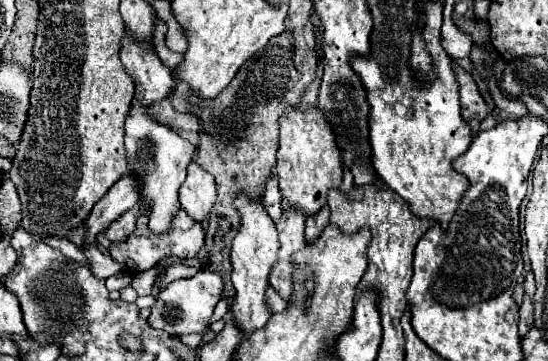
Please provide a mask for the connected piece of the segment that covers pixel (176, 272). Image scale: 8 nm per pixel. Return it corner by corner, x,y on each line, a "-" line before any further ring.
172,263
170,267
166,267
166,271
164,271
164,275
156,281
156,287
158,287
158,291
162,291
162,289
166,289
172,281
176,281
176,279
184,279
184,277
194,277
196,275
196,267
188,267
188,265
184,265
184,263

